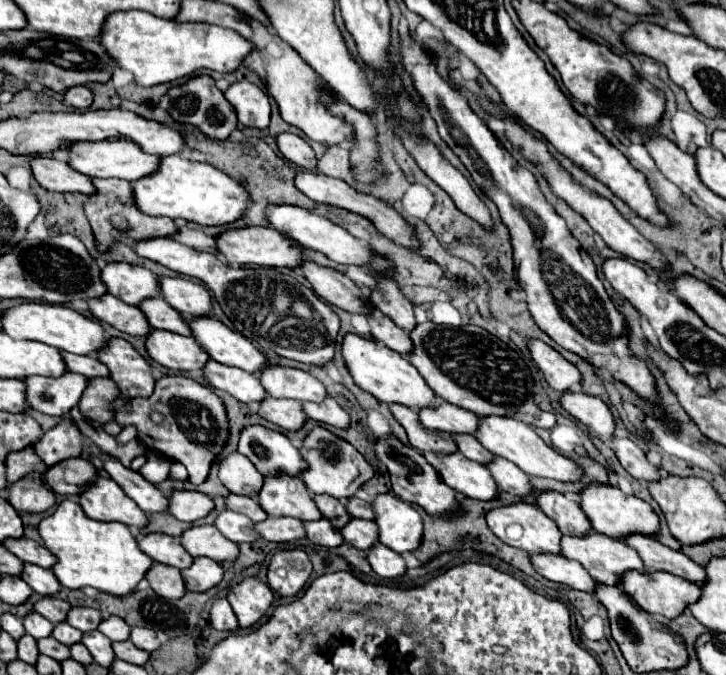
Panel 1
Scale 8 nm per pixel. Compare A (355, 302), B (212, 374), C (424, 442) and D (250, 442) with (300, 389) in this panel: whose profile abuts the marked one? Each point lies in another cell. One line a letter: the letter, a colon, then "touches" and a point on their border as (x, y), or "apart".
A: apart
B: touches (260, 384)
C: apart
D: apart

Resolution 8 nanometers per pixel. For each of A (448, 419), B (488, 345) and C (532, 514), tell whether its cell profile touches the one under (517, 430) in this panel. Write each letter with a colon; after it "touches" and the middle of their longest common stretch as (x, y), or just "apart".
A: touches (476, 425)
B: touches (509, 416)
C: apart

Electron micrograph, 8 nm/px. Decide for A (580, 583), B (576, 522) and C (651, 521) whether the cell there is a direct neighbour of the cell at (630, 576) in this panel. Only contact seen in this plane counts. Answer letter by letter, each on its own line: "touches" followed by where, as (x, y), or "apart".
A: apart
B: apart
C: apart

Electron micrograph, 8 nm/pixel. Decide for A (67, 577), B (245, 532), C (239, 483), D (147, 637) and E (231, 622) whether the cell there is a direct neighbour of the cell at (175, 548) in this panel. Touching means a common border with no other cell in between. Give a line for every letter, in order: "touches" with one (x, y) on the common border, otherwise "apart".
A: touches (144, 552)
B: apart
C: apart
D: apart
E: apart

